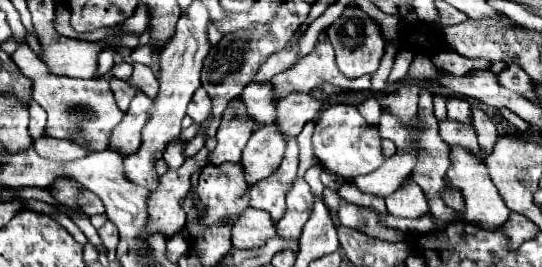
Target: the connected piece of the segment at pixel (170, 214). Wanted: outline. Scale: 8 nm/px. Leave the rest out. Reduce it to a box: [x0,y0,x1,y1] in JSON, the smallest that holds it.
[151,147,207,235]

